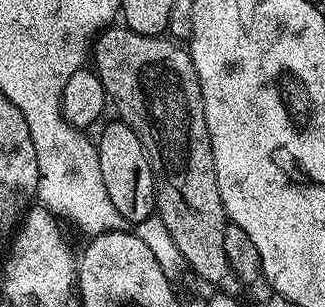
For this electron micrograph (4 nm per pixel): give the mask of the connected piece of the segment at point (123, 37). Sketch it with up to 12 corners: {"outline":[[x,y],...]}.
{"outline":[[110,27],[91,61],[153,162],[155,213],[205,281],[231,272],[199,75]]}

